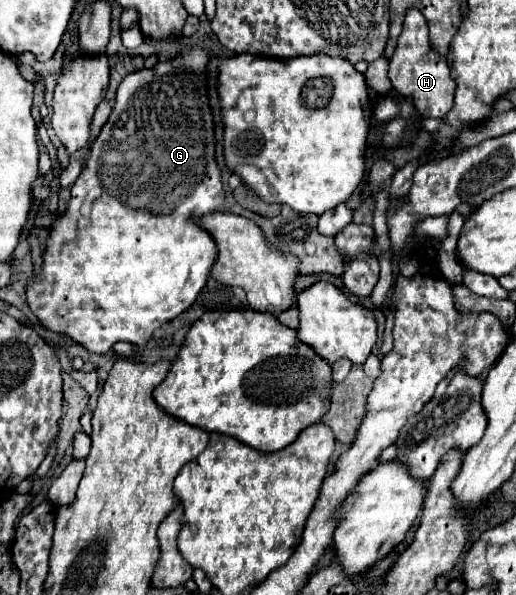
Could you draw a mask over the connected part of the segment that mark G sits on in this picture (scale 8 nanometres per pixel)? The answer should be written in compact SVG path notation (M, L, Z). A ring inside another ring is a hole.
M190 47L180 59L168 61L168 63L158 63L152 69L140 69L136 73L130 73L124 77L124 81L118 87L118 95L112 107L112 113L102 127L98 139L92 145L92 153L86 161L86 167L82 169L80 177L70 189L70 199L66 203L66 209L60 213L60 217L54 221L46 247L42 251L42 269L32 271L30 279L26 281L26 303L30 311L40 319L40 323L58 335L66 335L90 353L106 353L112 349L116 341L126 341L138 347L144 347L152 333L162 327L166 321L172 321L180 313L184 313L202 287L206 285L210 277L210 265L214 263L216 257L216 245L214 239L200 229L194 223L192 213L198 213L200 217L218 211L224 203L222 197L222 181L220 181L220 169L216 165L214 157L214 125L212 125L212 111L208 105L208 95L206 95L206 63L208 63L208 53L200 47Z

